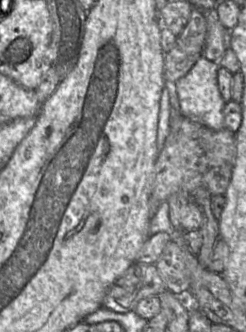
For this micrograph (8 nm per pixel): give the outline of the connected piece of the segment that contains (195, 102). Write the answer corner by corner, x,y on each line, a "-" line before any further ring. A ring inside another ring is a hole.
202,55
188,73
175,82
182,115
213,130
225,128
223,110
226,102
218,88
218,68
218,62
210,61

